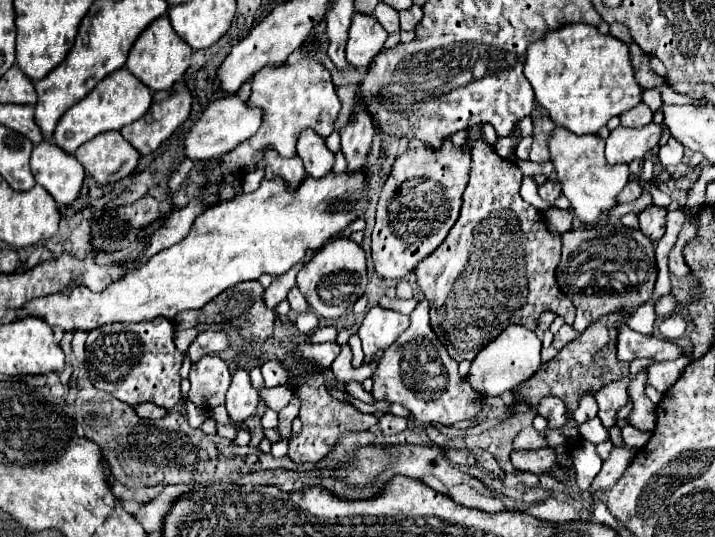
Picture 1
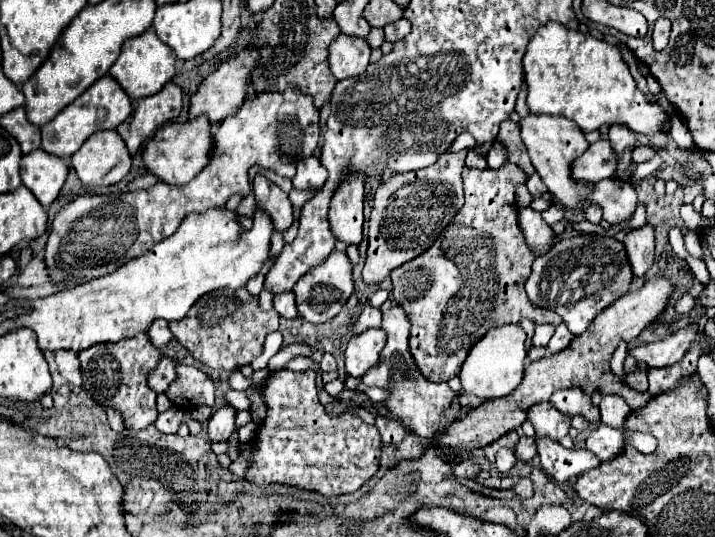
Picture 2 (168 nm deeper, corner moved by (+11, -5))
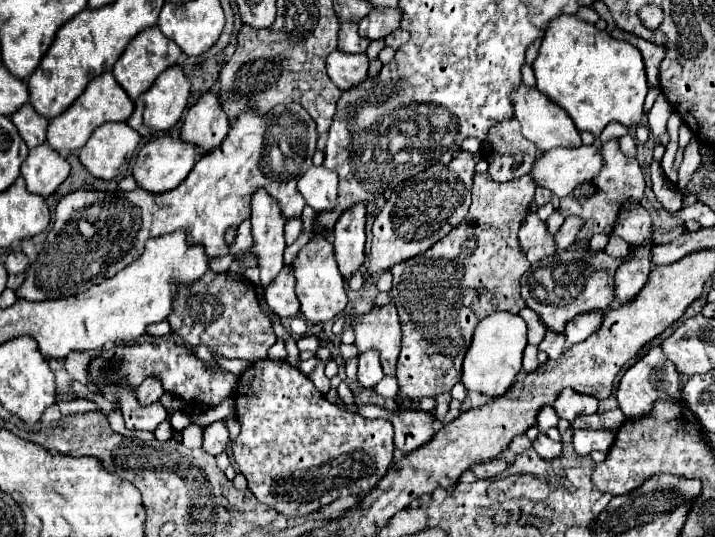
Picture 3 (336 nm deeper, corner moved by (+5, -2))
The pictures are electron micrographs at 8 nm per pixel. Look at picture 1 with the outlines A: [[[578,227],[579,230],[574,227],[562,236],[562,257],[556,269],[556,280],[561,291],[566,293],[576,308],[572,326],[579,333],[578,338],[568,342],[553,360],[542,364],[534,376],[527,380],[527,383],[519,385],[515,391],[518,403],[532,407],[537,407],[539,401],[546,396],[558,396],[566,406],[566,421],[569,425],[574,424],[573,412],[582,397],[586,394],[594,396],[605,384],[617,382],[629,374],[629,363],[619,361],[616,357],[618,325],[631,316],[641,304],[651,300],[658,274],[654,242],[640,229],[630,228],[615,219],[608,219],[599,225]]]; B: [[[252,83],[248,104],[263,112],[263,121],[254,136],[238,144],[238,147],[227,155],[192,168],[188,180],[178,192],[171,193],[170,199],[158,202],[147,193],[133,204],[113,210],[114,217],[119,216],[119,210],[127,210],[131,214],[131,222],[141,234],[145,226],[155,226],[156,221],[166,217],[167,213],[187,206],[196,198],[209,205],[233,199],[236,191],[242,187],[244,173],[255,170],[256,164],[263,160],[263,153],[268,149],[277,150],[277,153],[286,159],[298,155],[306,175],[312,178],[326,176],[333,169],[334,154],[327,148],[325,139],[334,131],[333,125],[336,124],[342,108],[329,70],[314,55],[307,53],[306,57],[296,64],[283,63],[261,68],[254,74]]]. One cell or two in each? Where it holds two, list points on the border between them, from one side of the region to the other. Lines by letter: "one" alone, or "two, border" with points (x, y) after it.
A: two, border (625, 317), (620, 312), (610, 313), (592, 322), (579, 334)
B: two, border (325, 138), (312, 127), (305, 127), (297, 136), (296, 154)

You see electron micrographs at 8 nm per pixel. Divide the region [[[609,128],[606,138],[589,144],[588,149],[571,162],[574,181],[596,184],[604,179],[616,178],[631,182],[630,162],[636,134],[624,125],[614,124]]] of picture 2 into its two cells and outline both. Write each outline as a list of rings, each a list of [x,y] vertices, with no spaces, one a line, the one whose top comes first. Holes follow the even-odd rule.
[[[614,124],[609,127],[610,131],[607,134],[612,150],[616,154],[617,169],[614,172],[613,178],[624,182],[631,182],[633,176],[630,170],[632,150],[636,142],[636,134],[627,126]]]
[[[602,137],[596,143],[589,144],[588,149],[571,162],[571,177],[574,181],[596,184],[613,178],[616,169],[616,154],[607,137]]]

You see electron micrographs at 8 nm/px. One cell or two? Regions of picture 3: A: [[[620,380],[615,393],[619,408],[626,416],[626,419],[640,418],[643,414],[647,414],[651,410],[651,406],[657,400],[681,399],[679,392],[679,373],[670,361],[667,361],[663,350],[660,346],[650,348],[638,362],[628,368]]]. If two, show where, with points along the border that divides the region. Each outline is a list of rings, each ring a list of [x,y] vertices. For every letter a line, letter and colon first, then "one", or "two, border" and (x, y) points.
A: one

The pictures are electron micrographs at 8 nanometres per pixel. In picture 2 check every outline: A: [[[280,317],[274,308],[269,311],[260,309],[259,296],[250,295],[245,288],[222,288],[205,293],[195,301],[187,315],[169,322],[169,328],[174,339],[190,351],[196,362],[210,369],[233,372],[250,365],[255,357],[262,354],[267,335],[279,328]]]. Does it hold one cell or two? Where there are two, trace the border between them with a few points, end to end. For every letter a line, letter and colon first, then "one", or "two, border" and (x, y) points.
A: one

